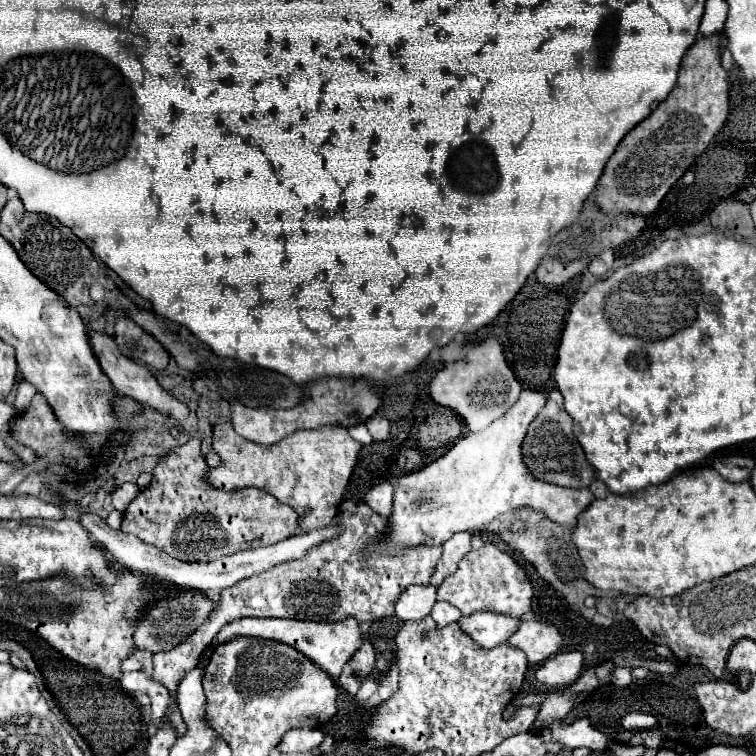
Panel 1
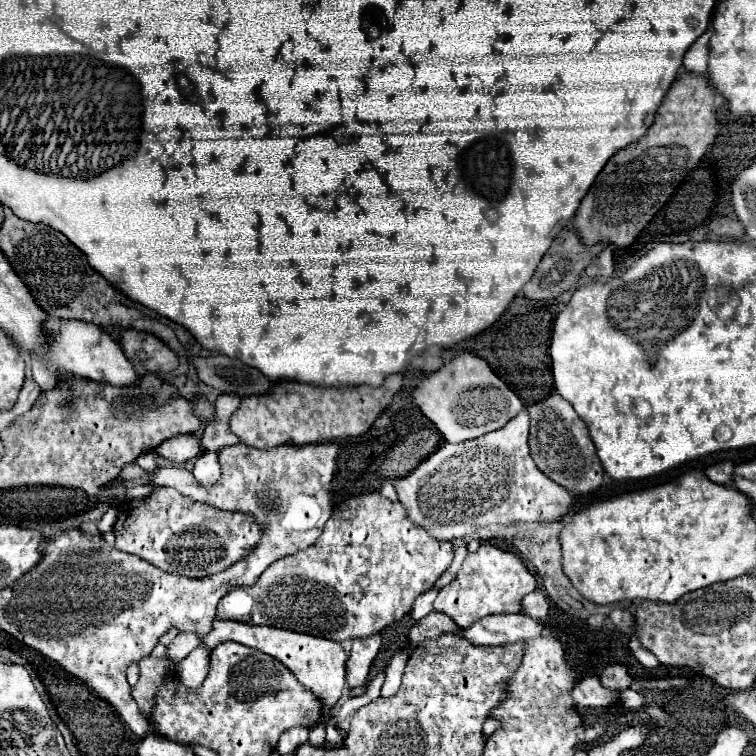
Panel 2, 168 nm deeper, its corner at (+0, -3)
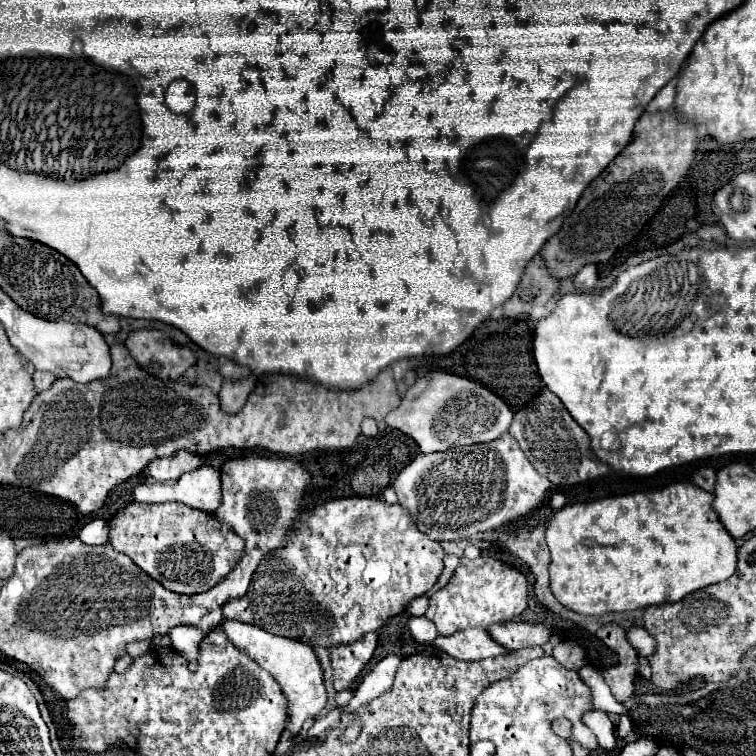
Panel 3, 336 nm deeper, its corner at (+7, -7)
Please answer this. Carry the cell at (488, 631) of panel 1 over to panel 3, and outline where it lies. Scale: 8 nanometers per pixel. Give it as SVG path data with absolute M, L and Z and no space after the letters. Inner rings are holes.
M507 622L507 624L493 624L489 634L495 642L509 650L521 650L523 646L543 646L549 642L553 632L543 624L529 624L529 622Z

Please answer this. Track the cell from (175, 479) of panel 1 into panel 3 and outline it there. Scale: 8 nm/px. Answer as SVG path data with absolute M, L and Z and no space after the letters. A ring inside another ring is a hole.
M132 501L109 521L109 542L125 552L163 588L177 594L201 594L217 586L219 580L237 566L245 542L231 526L219 522L213 514L189 508L181 502L143 504Z

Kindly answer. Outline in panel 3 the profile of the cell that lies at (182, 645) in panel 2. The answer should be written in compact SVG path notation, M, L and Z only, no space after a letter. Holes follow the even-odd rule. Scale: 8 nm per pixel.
M223 620L221 622L227 638L251 656L263 670L267 670L281 686L281 692L287 698L287 728L289 732L299 734L301 726L307 718L315 718L327 704L327 690L323 684L323 670L313 648L301 640L289 640L283 636L273 636L257 626L239 622L239 620Z

